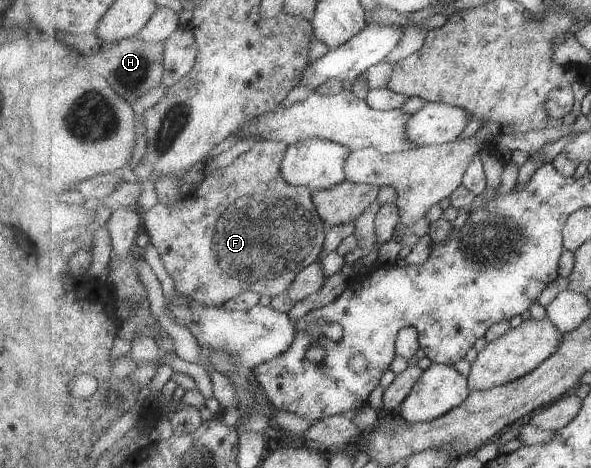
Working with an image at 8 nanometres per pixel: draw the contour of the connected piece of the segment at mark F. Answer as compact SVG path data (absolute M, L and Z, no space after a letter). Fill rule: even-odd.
M262 140L254 144L241 156L238 156L230 165L208 173L204 181L197 186L194 195L190 195L190 197L186 195L178 204L159 202L147 212L141 212L144 230L150 236L151 243L158 247L165 268L174 278L176 289L180 294L196 301L196 303L209 305L210 307L222 307L227 301L243 294L245 291L255 291L260 295L268 295L271 298L278 297L284 295L290 289L290 285L296 281L300 271L304 271L306 267L314 262L320 262L320 258L324 253L325 238L330 227L320 217L319 211L316 209L312 195L313 190L306 186L292 185L284 179L283 159L287 154L288 147L288 143L282 141Z

